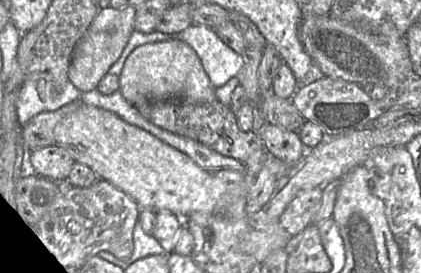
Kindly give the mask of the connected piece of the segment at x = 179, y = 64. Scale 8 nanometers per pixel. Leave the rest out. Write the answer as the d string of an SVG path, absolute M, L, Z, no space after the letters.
M180 40L148 43L135 48L124 63L119 83L125 100L146 119L150 105L154 101L186 100L194 103L211 103L217 99L215 88L196 52Z

